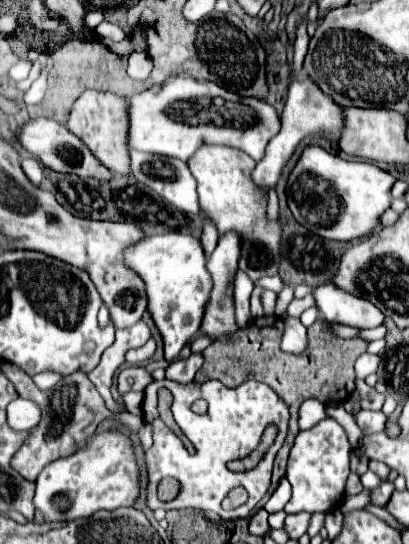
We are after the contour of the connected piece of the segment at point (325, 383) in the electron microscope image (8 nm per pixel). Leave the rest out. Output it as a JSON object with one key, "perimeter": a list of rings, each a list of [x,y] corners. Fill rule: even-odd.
{"perimeter":[[[264,315],[260,319],[252,319],[244,329],[240,329],[230,339],[210,343],[202,351],[204,365],[200,367],[200,371],[194,377],[196,383],[218,379],[226,387],[238,387],[248,379],[256,379],[256,381],[270,385],[280,395],[280,399],[290,407],[288,435],[286,435],[286,441],[284,441],[282,449],[276,455],[271,486],[263,498],[264,502],[268,501],[280,479],[285,476],[288,453],[290,453],[294,435],[298,433],[296,415],[298,415],[300,403],[308,397],[322,397],[322,401],[326,401],[326,399],[336,399],[336,401],[346,399],[354,391],[354,361],[368,347],[368,341],[364,341],[360,337],[354,337],[354,339],[336,337],[330,331],[330,327],[324,319],[318,319],[314,325],[308,327],[308,351],[304,351],[300,355],[280,351],[280,335],[282,333],[284,333],[284,323],[276,315]]]}

